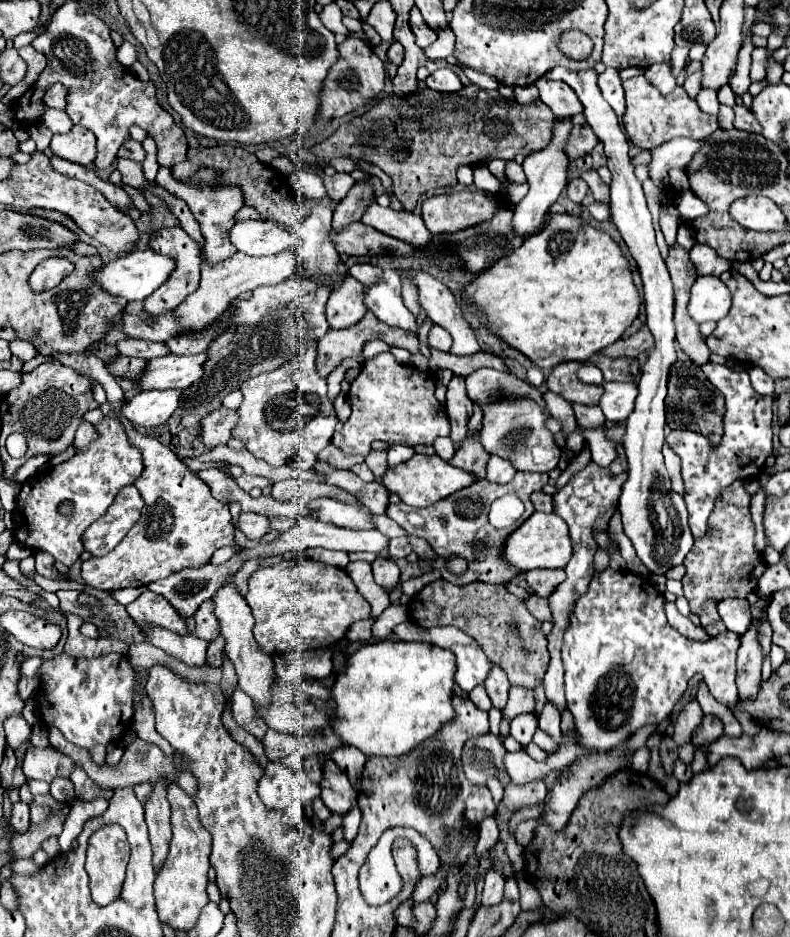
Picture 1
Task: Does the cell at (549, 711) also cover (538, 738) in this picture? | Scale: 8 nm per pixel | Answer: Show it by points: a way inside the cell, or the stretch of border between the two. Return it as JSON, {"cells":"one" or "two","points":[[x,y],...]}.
{"cells":"two","points":[[539,727],[543,731],[546,731],[548,733],[548,736],[550,736],[550,738],[552,738],[555,744],[559,747]]}

